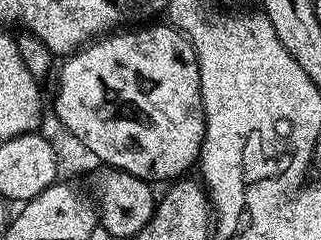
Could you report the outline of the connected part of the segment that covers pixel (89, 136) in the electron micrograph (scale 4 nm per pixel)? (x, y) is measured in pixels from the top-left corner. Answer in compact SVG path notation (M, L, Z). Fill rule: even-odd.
M154 22L152 25L141 25L138 31L118 30L116 33L110 33L84 47L79 51L73 52L64 60L65 63L56 72L57 77L57 96L53 99L51 111L58 115L63 125L83 141L92 152L99 157L101 165L109 169L126 171L135 177L146 181L153 179L165 179L164 181L173 181L178 177L184 176L189 166L196 164L201 157L201 146L205 140L205 110L201 104L201 86L199 85L199 65L197 64L197 54L191 45L188 35L183 31L178 31L176 27L168 22Z

